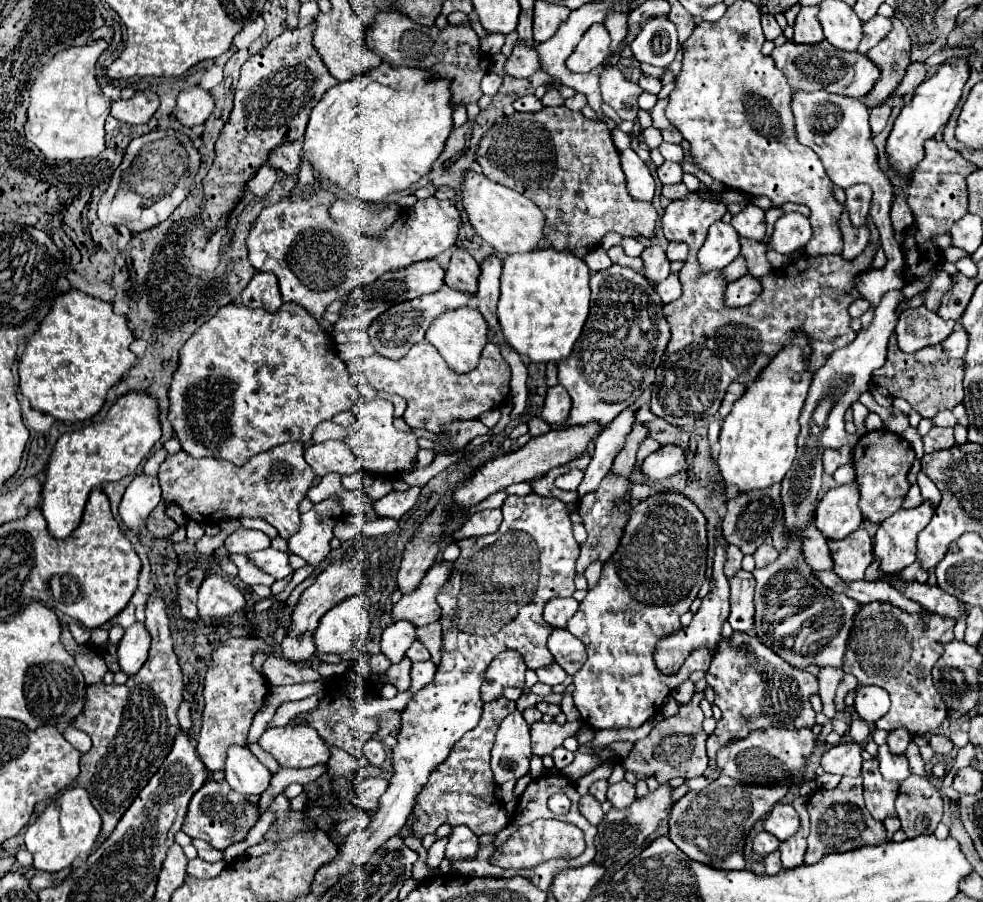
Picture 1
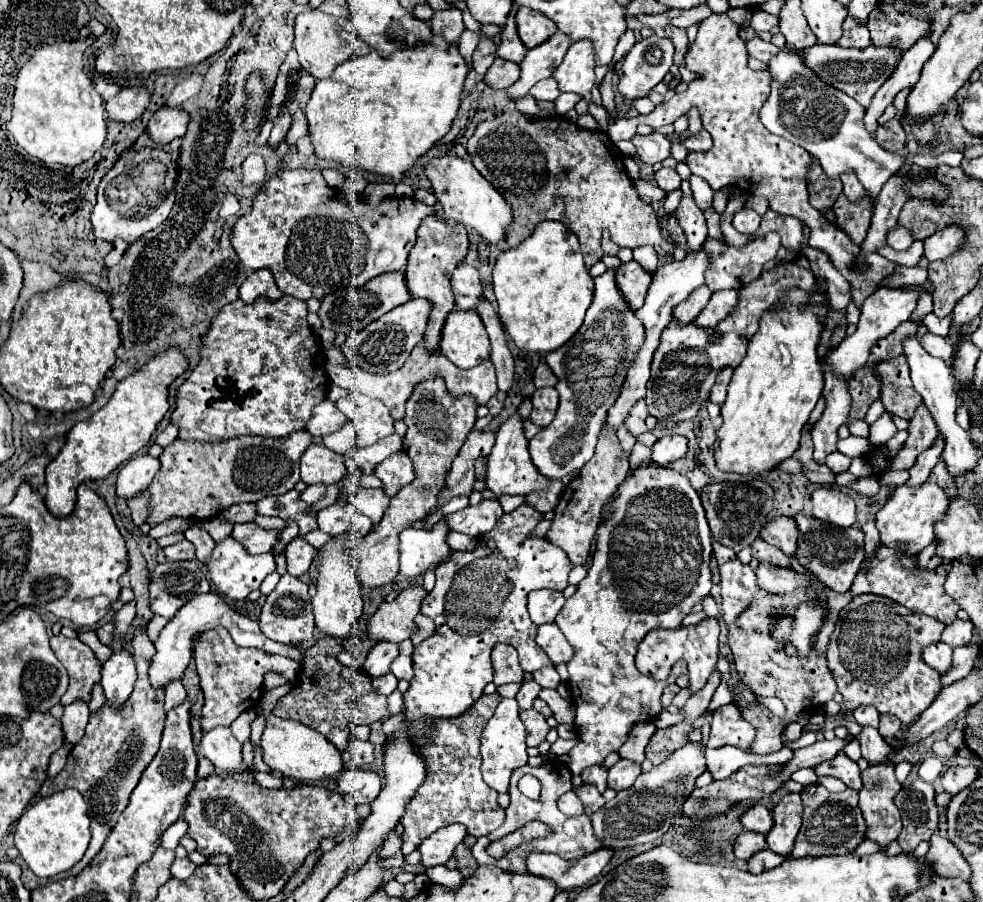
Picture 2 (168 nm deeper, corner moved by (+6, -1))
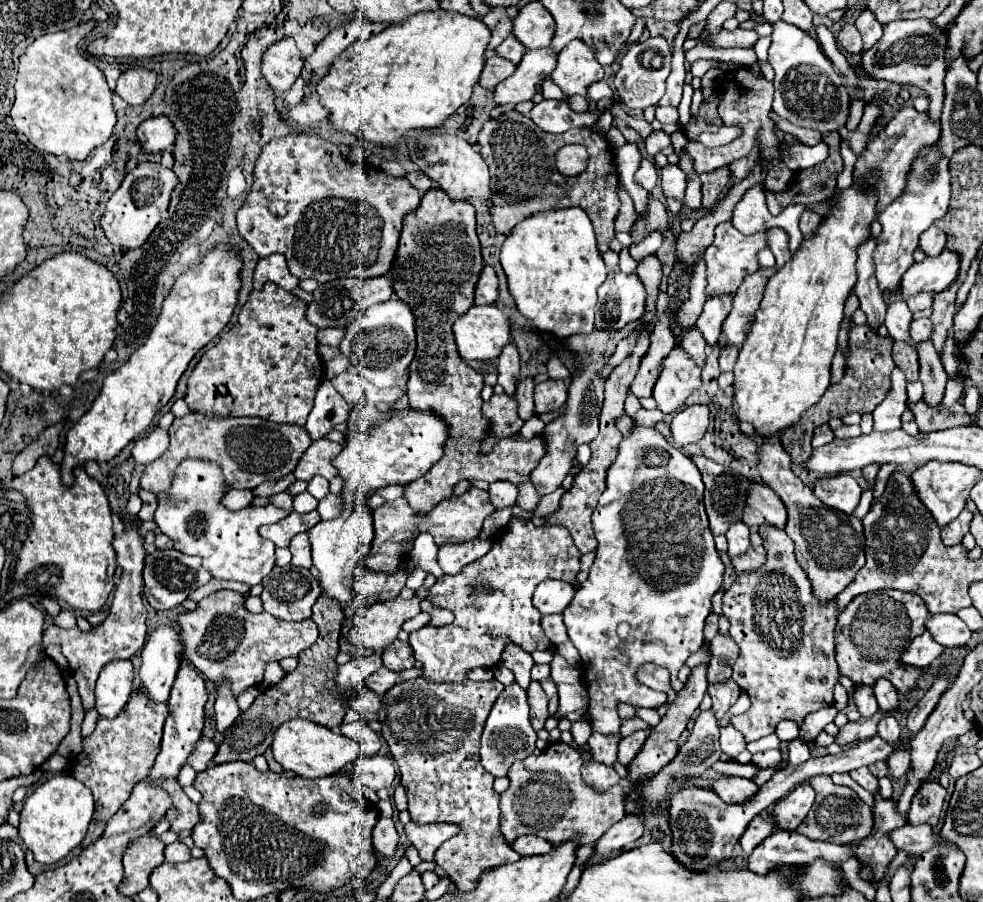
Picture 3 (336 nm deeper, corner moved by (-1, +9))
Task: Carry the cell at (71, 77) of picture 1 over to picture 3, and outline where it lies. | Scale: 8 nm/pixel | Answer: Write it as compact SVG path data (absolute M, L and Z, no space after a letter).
M94 20L82 22L75 29L57 31L57 33L35 39L19 61L19 73L17 73L17 83L15 83L15 103L11 109L11 119L17 131L21 131L37 149L53 153L53 155L65 155L75 161L87 159L93 149L97 149L111 137L111 131L115 127L111 89L107 87L105 75L79 53L81 39L88 35L95 25Z

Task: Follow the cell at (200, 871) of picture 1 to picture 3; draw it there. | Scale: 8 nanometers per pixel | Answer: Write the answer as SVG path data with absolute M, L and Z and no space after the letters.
M175 841L171 845L165 847L165 861L167 863L183 863L183 861L191 861L191 851L187 845L183 845L181 841Z

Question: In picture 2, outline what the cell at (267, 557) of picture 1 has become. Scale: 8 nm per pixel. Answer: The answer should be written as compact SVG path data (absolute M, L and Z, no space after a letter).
M226 537L222 541L216 541L210 557L204 563L210 581L214 583L214 587L218 589L218 593L222 597L230 597L232 601L244 601L246 595L254 589L260 587L260 583L264 581L266 575L270 575L272 571L276 571L276 563L274 563L274 555L272 553L264 553L264 555L250 555L242 543L238 543L232 537Z

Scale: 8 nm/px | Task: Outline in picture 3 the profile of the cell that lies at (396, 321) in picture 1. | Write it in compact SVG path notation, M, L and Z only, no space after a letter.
M393 297L385 303L373 305L363 311L347 329L341 341L341 351L351 363L361 371L365 379L375 383L377 387L393 387L405 385L405 373L409 363L415 357L417 349L417 333L415 333L415 315L411 305Z

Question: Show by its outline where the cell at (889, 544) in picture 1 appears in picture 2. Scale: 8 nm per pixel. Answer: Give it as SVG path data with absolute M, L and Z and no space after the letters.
M922 483L918 487L898 485L896 491L890 495L890 499L884 503L884 507L876 513L876 527L880 531L880 541L888 547L894 547L894 543L906 543L908 555L920 553L922 547L930 545L934 541L934 525L944 519L950 505L950 495L936 483Z

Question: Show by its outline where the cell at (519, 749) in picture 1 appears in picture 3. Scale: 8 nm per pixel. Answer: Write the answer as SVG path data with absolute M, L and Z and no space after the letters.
M513 683L503 689L503 693L495 701L495 705L487 717L487 723L485 723L485 729L481 735L481 765L493 777L505 777L509 767L515 761L525 759L535 751L535 741L537 741L537 733L533 731L533 727L529 723L527 695L517 683Z

